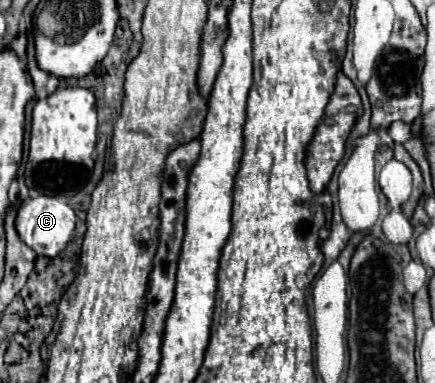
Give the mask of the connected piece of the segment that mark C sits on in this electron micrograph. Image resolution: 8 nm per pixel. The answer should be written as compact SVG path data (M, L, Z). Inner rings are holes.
M55 196L29 198L21 204L17 212L17 232L21 240L29 248L33 248L39 256L47 256L47 258L55 258L69 244L75 230L75 222L77 222L77 216L73 208Z

